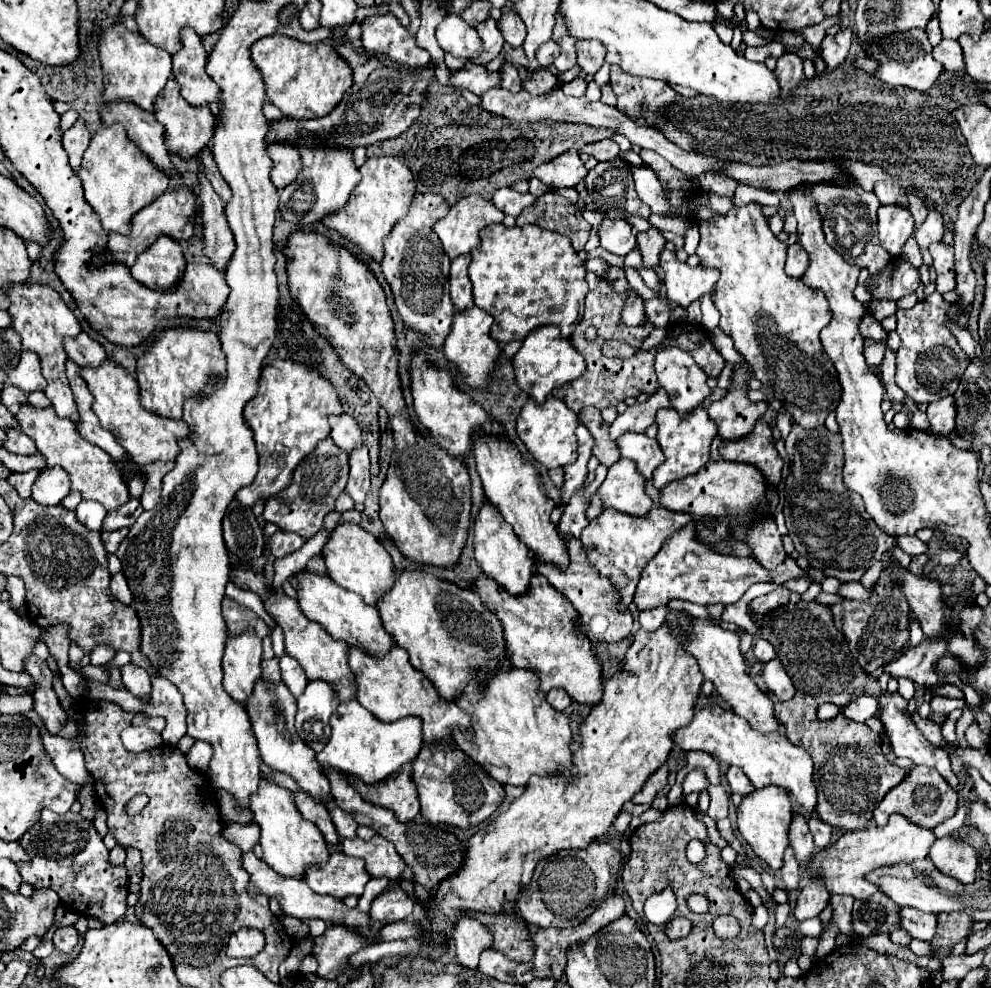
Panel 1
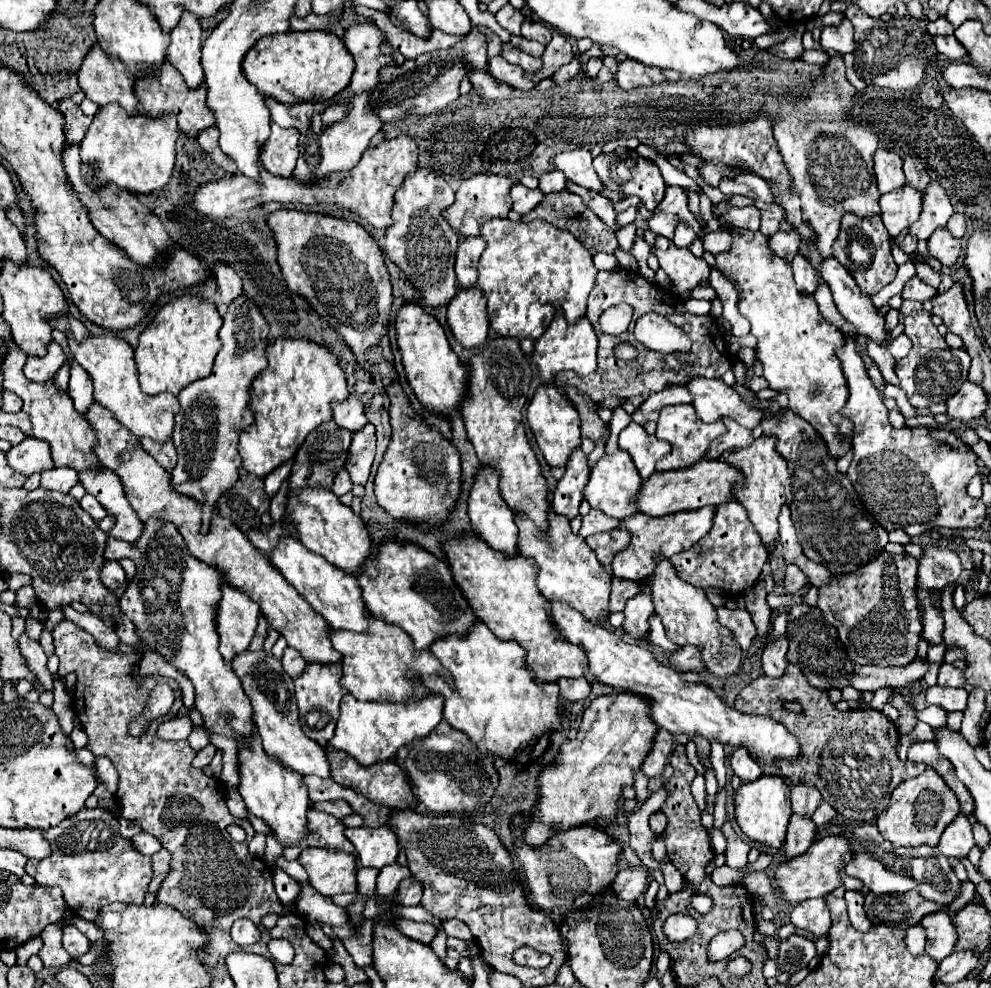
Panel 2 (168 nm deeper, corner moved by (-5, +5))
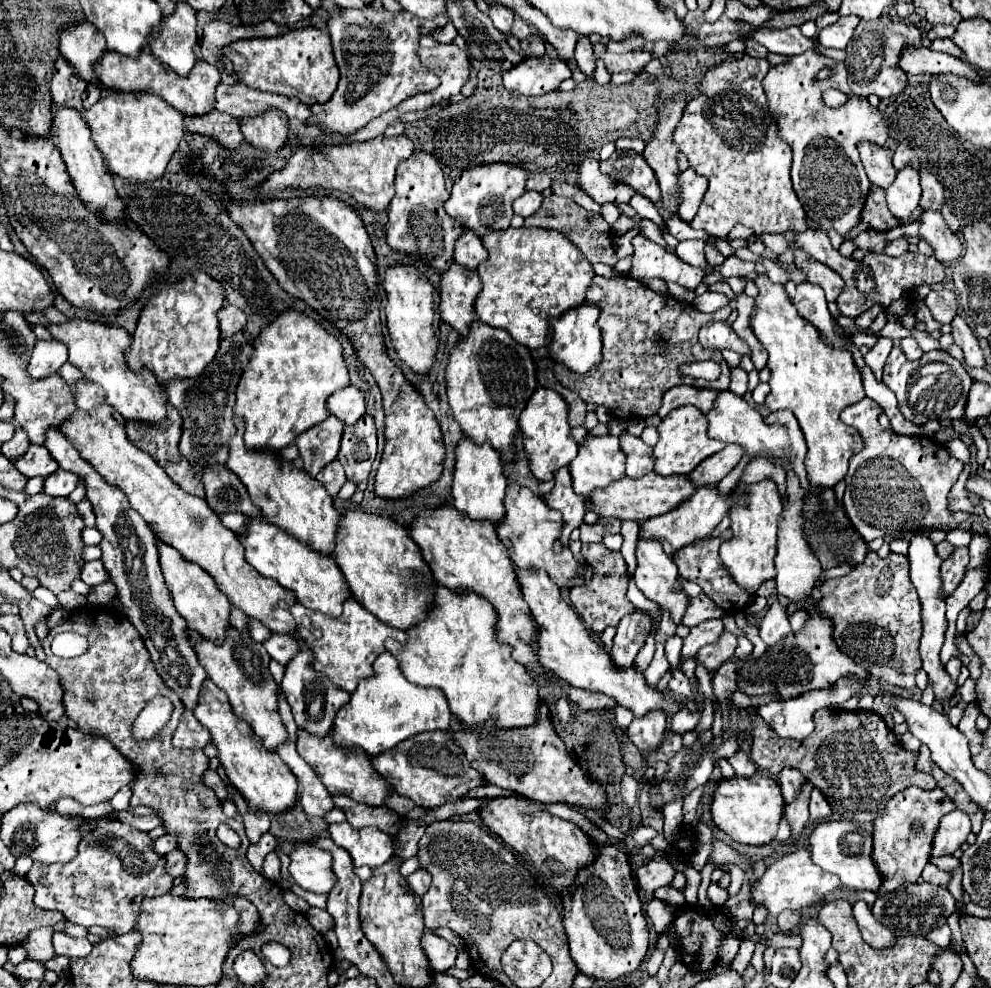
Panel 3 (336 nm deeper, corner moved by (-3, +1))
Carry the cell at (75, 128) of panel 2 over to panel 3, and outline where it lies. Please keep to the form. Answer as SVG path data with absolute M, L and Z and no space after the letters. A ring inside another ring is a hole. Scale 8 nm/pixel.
M59 57L55 63L55 75L51 81L51 93L53 93L53 105L57 109L61 107L69 107L75 111L83 111L83 101L81 101L81 93L87 89L85 81L81 81L79 77L73 77L73 69L69 69L69 65L65 65L65 59Z

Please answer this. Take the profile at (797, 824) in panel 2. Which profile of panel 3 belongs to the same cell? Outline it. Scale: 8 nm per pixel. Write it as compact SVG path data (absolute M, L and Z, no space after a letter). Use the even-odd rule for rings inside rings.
M807 781L805 787L803 787L803 793L793 803L789 803L787 809L785 809L785 817L787 817L787 823L791 827L791 837L793 839L801 835L803 827L809 821L809 809L807 809L807 805L809 805L809 793L811 793L811 789L813 789L813 785Z

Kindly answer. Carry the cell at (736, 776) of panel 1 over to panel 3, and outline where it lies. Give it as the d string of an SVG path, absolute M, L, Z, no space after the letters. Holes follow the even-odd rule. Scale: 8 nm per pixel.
M743 751L733 753L727 761L729 761L731 767L735 769L735 775L739 775L739 777L751 777L751 775L757 771L757 769L755 769L755 763L753 763L753 761L749 759L749 755L743 753Z

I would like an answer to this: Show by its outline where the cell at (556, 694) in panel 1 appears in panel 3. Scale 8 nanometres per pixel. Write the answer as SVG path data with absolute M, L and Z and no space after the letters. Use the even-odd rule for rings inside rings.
M567 685L567 699L573 701L577 707L589 711L589 709L603 709L603 707L615 707L609 697L603 693L589 693L585 689L577 689L573 685Z

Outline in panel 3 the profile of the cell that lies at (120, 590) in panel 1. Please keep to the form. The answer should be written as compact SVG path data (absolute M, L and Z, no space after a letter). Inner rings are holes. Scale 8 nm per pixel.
M89 561L89 563L85 563L85 569L81 571L81 579L87 585L93 585L95 587L95 585L101 585L101 583L111 581L111 573L103 565L103 561Z

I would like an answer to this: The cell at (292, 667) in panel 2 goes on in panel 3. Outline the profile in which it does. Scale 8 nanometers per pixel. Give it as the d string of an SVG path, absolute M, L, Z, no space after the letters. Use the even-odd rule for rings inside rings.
M273 633L265 643L267 653L271 655L271 659L279 661L281 665L287 665L299 651L299 643L295 635L277 635Z

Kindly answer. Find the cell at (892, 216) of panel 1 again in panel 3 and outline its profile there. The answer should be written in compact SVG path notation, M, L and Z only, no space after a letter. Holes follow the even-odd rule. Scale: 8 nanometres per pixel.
M903 169L897 173L897 179L887 189L887 205L895 219L903 225L909 223L909 217L919 207L921 185L919 173L915 169Z

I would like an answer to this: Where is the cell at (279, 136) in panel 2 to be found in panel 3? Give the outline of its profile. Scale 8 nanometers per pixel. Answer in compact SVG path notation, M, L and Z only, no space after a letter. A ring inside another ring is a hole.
M275 109L261 117L245 117L241 119L241 133L249 145L267 153L277 153L289 137L289 119Z

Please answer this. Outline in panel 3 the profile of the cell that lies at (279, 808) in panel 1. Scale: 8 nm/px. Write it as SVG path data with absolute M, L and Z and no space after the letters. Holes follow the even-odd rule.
M205 681L199 705L195 709L195 717L211 731L211 741L219 751L219 761L225 767L225 773L231 785L241 793L247 801L249 813L253 815L287 815L297 807L297 789L299 781L291 773L291 769L281 761L277 753L269 753L261 739L253 733L251 725L239 721L221 689L213 685L213 681Z

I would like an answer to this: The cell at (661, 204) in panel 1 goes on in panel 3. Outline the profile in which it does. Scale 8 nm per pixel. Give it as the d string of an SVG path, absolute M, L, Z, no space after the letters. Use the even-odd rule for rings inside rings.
M681 241L681 243L675 247L675 255L677 255L681 261L685 261L685 263L689 263L689 265L693 265L693 267L701 267L701 269L707 267L701 241Z

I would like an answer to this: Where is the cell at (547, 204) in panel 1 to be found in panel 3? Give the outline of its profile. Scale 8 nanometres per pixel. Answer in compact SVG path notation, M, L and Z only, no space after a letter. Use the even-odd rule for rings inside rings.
M551 195L547 199L543 199L541 209L525 219L527 227L543 227L543 229L555 229L559 233L563 233L569 241L573 241L583 255L587 257L589 263L607 263L607 265L615 265L617 253L613 249L613 239L611 239L611 227L605 223L605 219L597 213L589 213L587 209L581 209L577 203L573 203L569 197L559 197L559 195Z

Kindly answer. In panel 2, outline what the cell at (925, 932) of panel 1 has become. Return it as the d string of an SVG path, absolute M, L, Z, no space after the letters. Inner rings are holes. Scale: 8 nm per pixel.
M945 911L941 913L931 913L923 917L921 925L927 929L927 945L925 953L933 957L937 963L943 961L947 955L955 951L955 941L957 941L957 931Z

